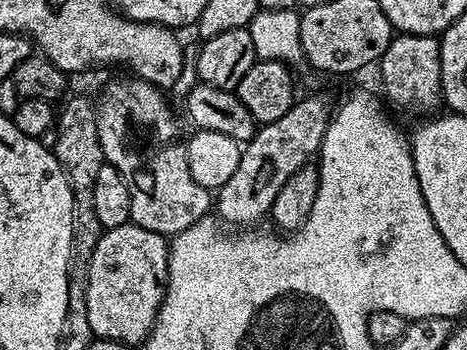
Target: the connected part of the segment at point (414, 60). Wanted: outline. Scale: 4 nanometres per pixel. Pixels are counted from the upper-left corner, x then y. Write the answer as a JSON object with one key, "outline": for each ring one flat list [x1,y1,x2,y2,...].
{"outline":[[397,34,382,53,378,64,380,75,384,78,384,91,388,94,388,99,396,107,401,107,404,111,413,111,416,115,427,116,435,112,436,106,441,106,444,90,442,89,442,61,440,60,440,40,434,35,405,35]]}

